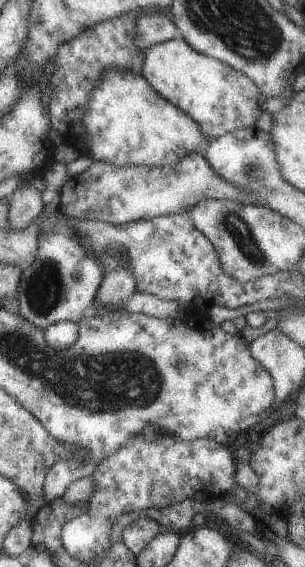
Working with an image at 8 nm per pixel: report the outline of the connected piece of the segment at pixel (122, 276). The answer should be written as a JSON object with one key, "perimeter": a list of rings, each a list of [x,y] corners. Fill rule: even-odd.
{"perimeter":[[[116,269],[103,276],[95,300],[104,307],[118,307],[135,290],[135,280],[131,272]]]}

